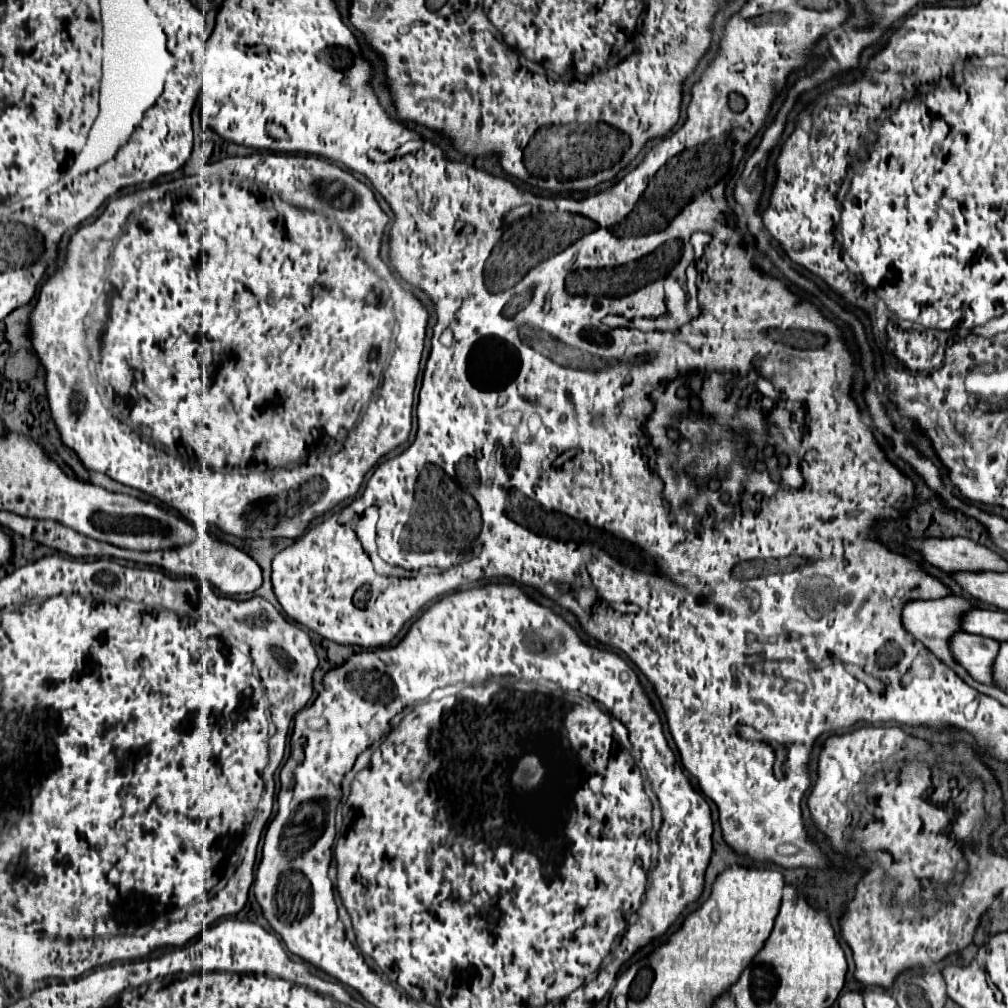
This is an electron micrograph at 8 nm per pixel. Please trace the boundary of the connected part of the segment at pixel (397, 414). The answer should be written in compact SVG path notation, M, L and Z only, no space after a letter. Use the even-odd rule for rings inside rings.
M256 153L248 157L226 157L222 161L202 165L198 175L174 179L168 183L158 183L144 191L138 189L130 195L112 199L106 205L104 213L94 223L80 227L70 237L70 243L66 247L66 259L42 283L38 291L38 301L32 307L30 321L28 321L32 349L46 371L46 393L50 403L50 417L56 423L62 443L78 455L78 459L86 469L106 473L110 479L122 485L128 485L132 489L144 491L150 497L156 497L164 505L174 507L194 527L216 525L222 533L240 539L300 537L310 525L310 521L328 513L340 501L354 497L366 473L384 455L388 455L398 445L406 443L412 429L414 387L416 387L416 377L420 373L420 359L424 351L426 325L430 313L426 305L422 305L411 292L402 288L401 283L389 270L389 265L380 259L380 243L388 221L390 217L380 209L372 189L368 189L362 181L358 181L350 171L344 171L326 159L302 157L302 155ZM280 193L308 193L308 203L306 205L288 203L282 199ZM118 247L122 247L122 263L118 263ZM109 275L112 281L110 299L108 289L110 284L106 283ZM156 317L160 317L158 327L152 325L158 323ZM394 319L398 323L396 341L392 339L392 329L396 325ZM314 475L322 477L322 481L326 483L326 491L322 491L322 499L314 503L314 507L306 507L302 515L286 521L244 519L246 511L250 511L250 507L258 499L264 499L270 493L290 491L292 487L308 481Z

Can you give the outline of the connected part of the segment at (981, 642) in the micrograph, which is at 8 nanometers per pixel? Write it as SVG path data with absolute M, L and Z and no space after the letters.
M960 633L952 639L952 653L958 659L960 665L966 667L966 671L980 683L994 685L992 679L992 665L998 655L1000 643L982 635L972 633Z

